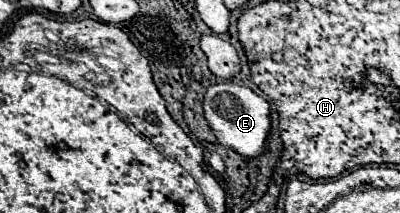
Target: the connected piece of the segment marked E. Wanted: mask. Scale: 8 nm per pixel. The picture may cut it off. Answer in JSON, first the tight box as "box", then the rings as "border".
{"box":[204,81,270,157],"border":[[[230,81],[210,85],[204,97],[204,117],[224,147],[230,147],[246,157],[256,157],[264,153],[264,139],[270,129],[270,105],[250,87]]]}

